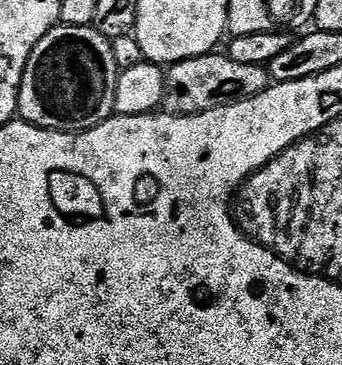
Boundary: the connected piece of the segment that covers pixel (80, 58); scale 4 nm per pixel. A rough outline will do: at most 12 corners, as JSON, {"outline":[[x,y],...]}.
{"outline":[[58,25],[25,66],[17,115],[76,133],[113,118],[111,40]]}

